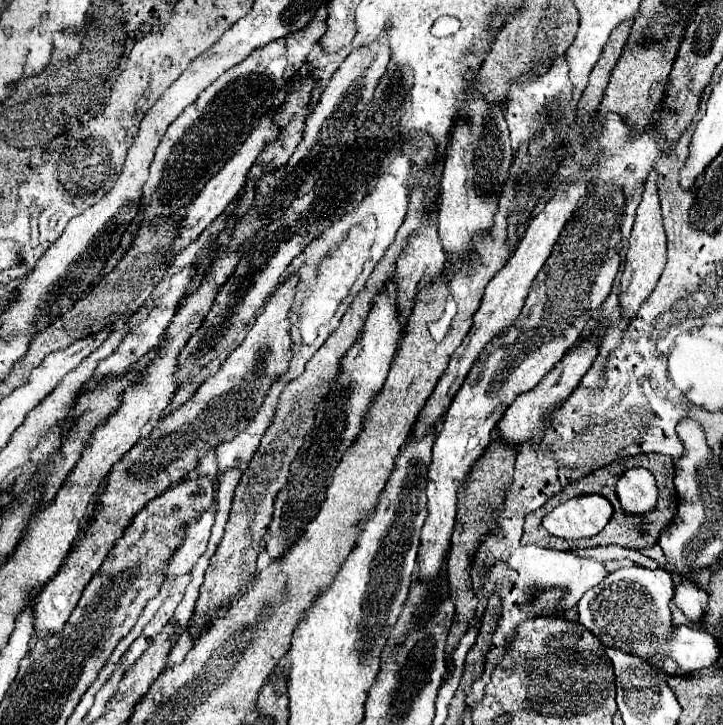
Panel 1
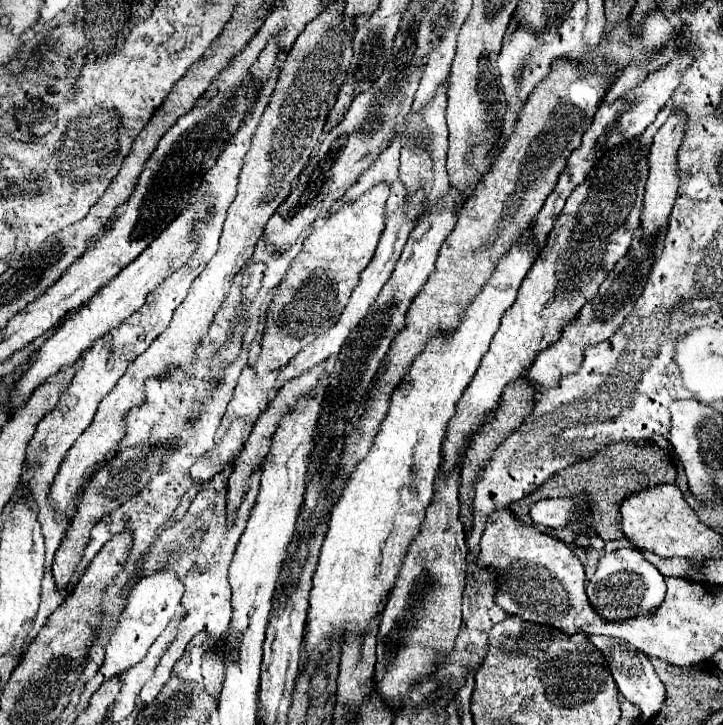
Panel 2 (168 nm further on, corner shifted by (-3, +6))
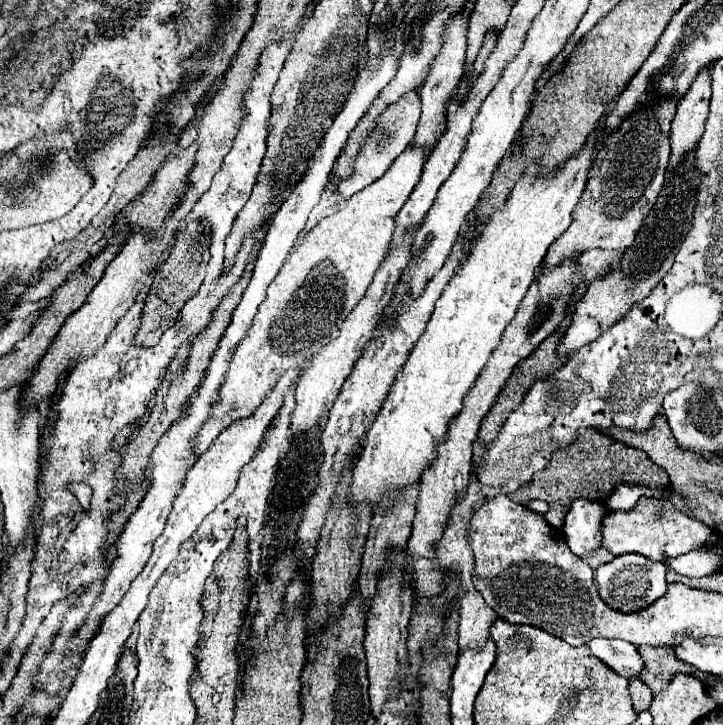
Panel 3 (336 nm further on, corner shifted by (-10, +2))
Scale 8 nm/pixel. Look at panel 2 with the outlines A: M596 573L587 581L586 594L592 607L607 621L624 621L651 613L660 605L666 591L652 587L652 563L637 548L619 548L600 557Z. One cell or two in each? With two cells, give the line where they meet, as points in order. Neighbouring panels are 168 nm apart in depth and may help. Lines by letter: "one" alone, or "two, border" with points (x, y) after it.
A: one

